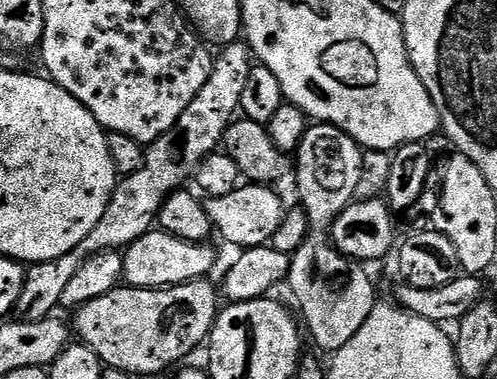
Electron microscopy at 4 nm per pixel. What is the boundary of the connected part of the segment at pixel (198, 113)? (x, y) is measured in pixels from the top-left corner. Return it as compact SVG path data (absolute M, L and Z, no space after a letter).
M243 40L228 41L227 45L214 55L213 65L209 72L209 80L205 80L205 88L201 88L201 92L197 92L193 104L189 104L189 108L185 108L185 112L181 112L181 116L173 129L165 132L158 140L146 147L143 156L143 166L138 168L137 172L126 175L116 185L115 191L111 194L109 204L97 224L97 228L93 228L93 232L89 232L89 236L85 236L85 240L81 240L81 244L77 248L73 248L65 256L57 256L53 260L40 262L28 269L27 279L23 285L23 291L19 297L19 305L17 307L18 313L23 313L20 315L24 319L34 320L54 315L60 309L59 301L65 292L66 286L69 285L69 280L73 280L73 276L77 276L77 270L81 268L81 264L85 264L95 254L100 254L105 249L130 246L131 243L136 242L139 237L156 225L159 210L167 203L169 195L180 189L186 183L183 182L186 178L194 179L199 165L206 160L208 154L214 154L220 149L222 140L227 135L228 126L236 121L237 115L240 113L241 92L245 92L245 83L249 81L249 72L252 65L253 55L251 48Z

